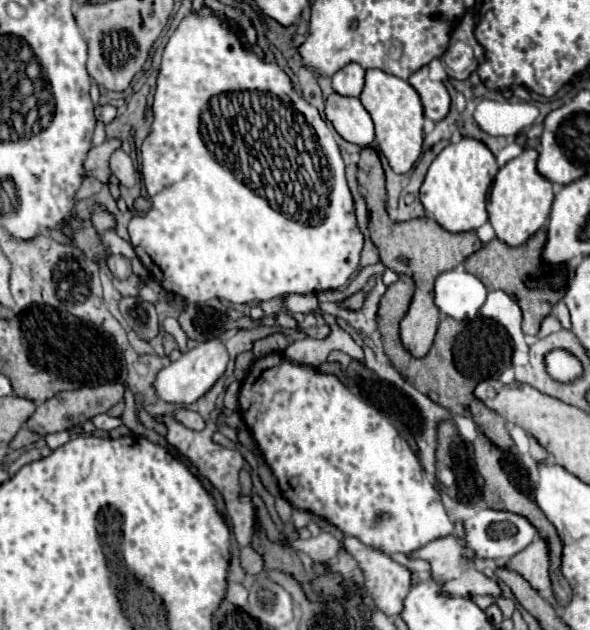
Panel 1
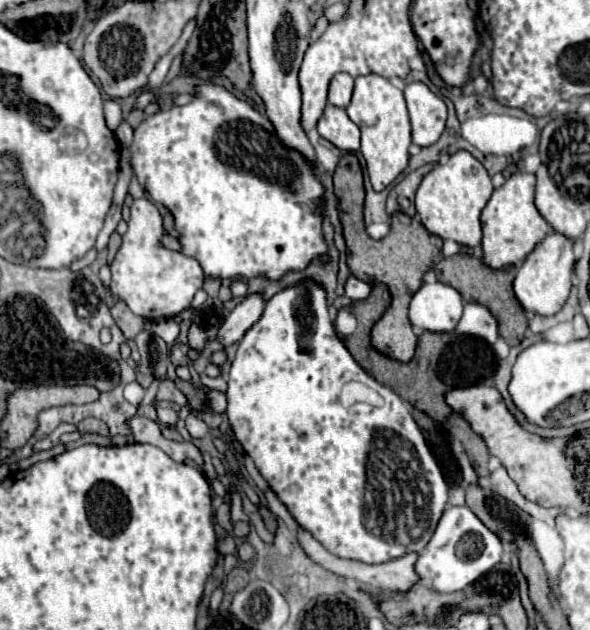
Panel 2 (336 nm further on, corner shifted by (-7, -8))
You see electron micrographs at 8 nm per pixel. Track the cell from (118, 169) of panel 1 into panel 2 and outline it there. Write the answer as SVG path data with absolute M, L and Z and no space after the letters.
M139 198L131 204L131 218L127 224L129 228L111 264L111 292L117 294L131 312L145 320L177 316L191 304L195 292L203 286L205 274L199 262L161 244L161 236L165 234L163 218L147 198Z

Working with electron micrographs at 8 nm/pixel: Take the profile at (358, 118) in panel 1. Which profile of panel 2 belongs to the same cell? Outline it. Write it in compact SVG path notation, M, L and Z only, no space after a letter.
M327 104L323 116L317 124L317 132L335 144L339 150L357 152L359 150L359 128L351 122L343 108Z

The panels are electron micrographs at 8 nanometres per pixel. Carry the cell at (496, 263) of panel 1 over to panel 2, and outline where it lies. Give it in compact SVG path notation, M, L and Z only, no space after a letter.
M455 254L455 256L449 256L449 258L439 258L437 264L433 264L431 270L435 272L439 282L453 286L463 296L463 302L473 300L473 302L489 308L489 312L497 320L499 336L509 346L517 346L523 340L523 334L525 334L525 328L527 328L527 318L525 318L525 310L519 306L519 302L515 300L515 294L513 294L511 282L515 278L515 272L511 268L493 270L493 268L485 266L483 260L479 260L479 258L473 258L469 254Z

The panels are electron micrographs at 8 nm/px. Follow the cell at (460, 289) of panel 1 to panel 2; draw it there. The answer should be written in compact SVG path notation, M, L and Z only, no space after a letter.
M441 282L423 284L411 298L409 322L413 330L451 332L463 312L461 294Z

